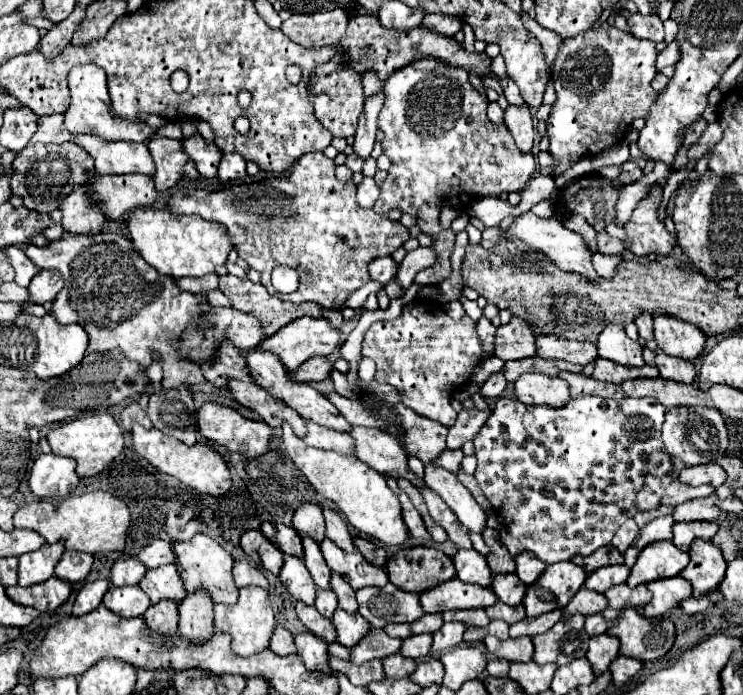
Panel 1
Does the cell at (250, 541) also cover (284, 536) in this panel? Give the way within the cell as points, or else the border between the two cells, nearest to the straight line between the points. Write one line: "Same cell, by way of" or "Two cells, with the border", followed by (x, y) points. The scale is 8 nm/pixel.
Two cells, with the border (259, 530), (268, 539), (270, 539), (272, 543), (275, 543), (285, 554)

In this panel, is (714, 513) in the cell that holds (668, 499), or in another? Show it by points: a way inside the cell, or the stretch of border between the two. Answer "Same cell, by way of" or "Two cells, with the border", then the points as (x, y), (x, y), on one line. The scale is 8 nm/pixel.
Two cells, with the border (675, 506), (680, 505), (680, 503), (685, 503), (686, 501), (692, 501), (692, 499), (706, 498), (715, 494)

